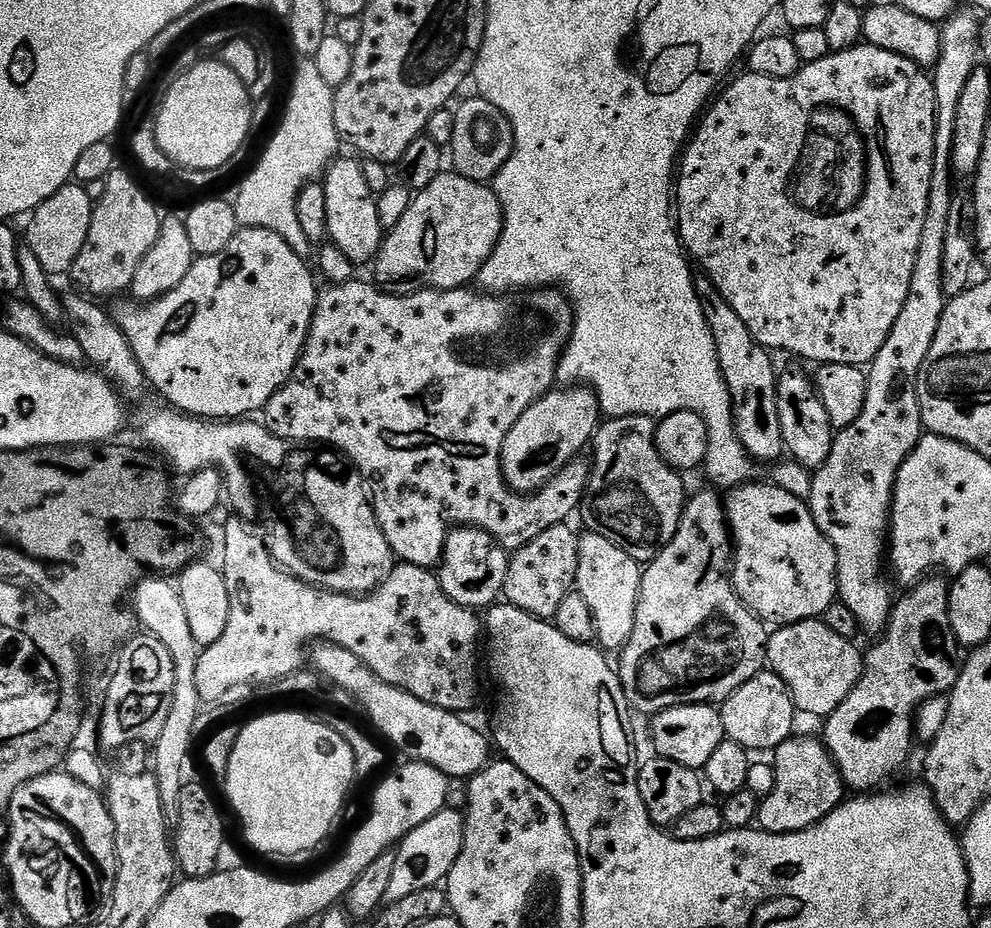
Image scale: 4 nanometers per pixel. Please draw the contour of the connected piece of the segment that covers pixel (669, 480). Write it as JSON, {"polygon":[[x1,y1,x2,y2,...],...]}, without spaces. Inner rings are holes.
{"polygon":[[617,416,601,423,594,437,596,457,590,460,588,491,582,508,583,527,587,531,602,534,602,538,614,542,614,546,630,554,630,558,641,562,651,562,658,553,666,550,678,530,686,503,685,477,671,468,656,449,656,426,657,421,651,416]]}

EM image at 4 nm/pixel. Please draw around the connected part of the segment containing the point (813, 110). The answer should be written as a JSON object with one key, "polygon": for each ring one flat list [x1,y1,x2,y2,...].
{"polygon":[[867,42,845,52,831,53,813,64,805,64,790,78,762,78,762,74,753,72,743,75,736,81,733,79,711,101,678,161,674,204,678,209,680,239,687,255,698,268,700,263,699,271,707,274,718,294,730,302,730,310,746,322,746,330,750,330,761,348,776,354,789,352,792,356,813,360,816,366,871,365,886,338,890,338,890,330,894,330,894,322,898,322,902,306,906,306,910,277,914,275,914,258,918,258,918,242,922,239,922,226,926,223,936,129,932,77,914,62]]}

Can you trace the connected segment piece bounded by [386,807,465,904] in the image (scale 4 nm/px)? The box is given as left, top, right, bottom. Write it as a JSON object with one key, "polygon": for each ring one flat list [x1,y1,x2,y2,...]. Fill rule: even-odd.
{"polygon":[[444,807,434,818,426,818,422,826,418,826,400,841,395,849,394,878,390,878,390,890,386,890,388,904,407,898,409,894,418,894,418,890,426,890,443,885,448,879,448,871,454,866,458,854,462,854,464,845,463,811]]}

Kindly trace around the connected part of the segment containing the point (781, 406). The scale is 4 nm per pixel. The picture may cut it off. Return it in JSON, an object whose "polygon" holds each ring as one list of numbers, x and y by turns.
{"polygon":[[781,371,776,381,776,389,778,422,782,422,782,438,787,455,809,470,821,468,826,458,830,458,834,429,830,414,826,414,826,406,822,406,820,395,816,392,813,377,804,372]]}

